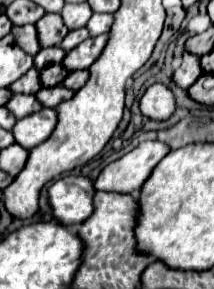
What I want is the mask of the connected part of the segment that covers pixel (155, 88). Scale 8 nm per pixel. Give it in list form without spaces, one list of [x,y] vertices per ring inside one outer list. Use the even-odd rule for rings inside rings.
[[[154,83],[146,89],[144,97],[140,99],[140,109],[142,115],[146,115],[148,119],[164,121],[176,111],[176,97],[166,85]]]

